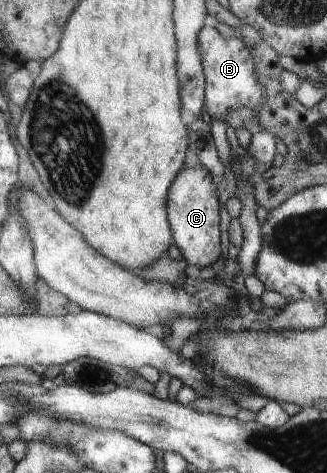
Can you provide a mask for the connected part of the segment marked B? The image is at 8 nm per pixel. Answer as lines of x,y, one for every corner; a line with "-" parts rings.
202,25
196,35
196,47
200,51
201,70
204,74
204,107
212,121
223,121
228,111
246,107
258,111
264,99
264,87
254,75
254,61
248,47
237,38
222,39
222,35
209,25

